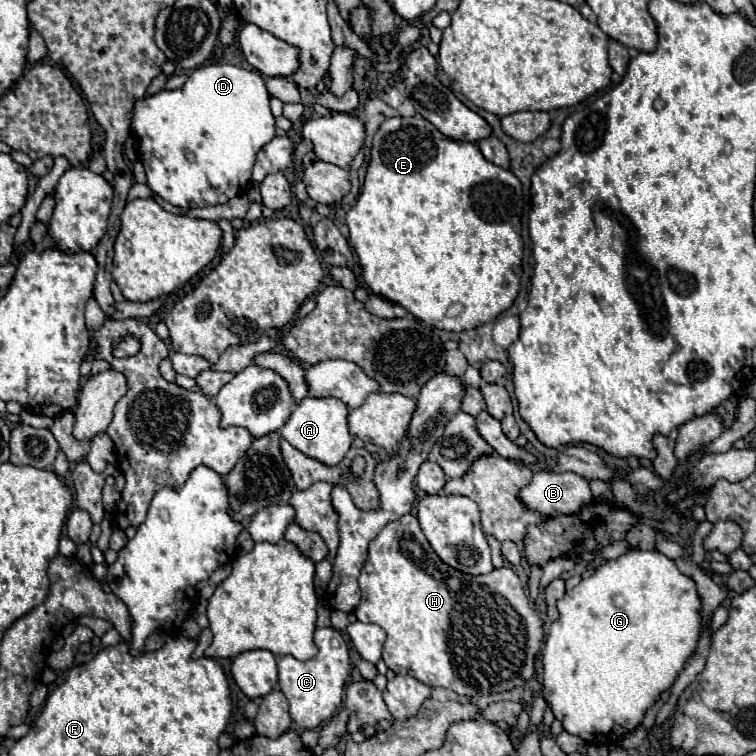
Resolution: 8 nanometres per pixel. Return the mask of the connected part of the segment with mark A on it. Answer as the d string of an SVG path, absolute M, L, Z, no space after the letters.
M304 397L290 419L280 427L280 435L298 451L322 461L324 465L338 465L352 445L348 431L348 407L336 397Z

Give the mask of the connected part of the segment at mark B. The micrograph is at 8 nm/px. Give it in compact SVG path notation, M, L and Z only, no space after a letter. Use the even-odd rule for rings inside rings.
M538 471L530 485L520 491L520 499L528 509L542 515L572 515L580 513L584 505L594 501L588 479L576 473L552 473Z

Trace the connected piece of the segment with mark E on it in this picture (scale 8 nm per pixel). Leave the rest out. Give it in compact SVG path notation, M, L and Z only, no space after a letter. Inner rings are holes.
M414 115L390 117L380 125L364 189L356 207L346 213L346 225L362 265L362 279L374 295L402 305L432 327L464 331L494 321L520 291L524 251L520 213L522 183L512 171L486 161L476 143L448 139L422 115Z

